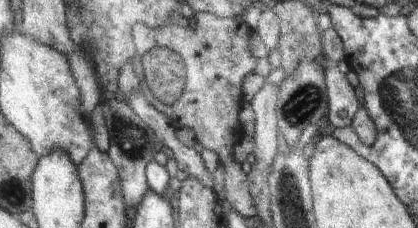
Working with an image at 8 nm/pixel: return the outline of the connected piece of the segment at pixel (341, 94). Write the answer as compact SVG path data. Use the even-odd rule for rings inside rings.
M339 65L325 66L327 97L328 97L328 122L335 129L344 129L351 126L354 113L360 109L360 99L354 93L355 89L350 85L346 74L342 73Z

